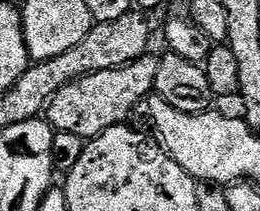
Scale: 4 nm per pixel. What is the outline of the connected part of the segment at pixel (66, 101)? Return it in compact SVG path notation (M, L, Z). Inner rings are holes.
M148 53L124 67L105 69L101 73L89 73L61 89L46 109L45 118L56 131L77 133L90 141L105 133L105 129L126 124L135 106L142 104L152 94L157 81L159 59Z

